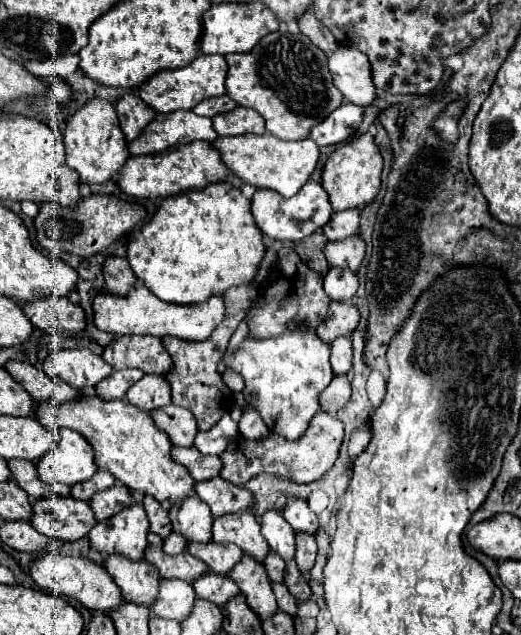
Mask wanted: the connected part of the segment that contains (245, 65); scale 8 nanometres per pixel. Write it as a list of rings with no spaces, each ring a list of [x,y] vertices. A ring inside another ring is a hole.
[[[285,21],[275,33],[265,35],[249,53],[231,53],[225,55],[229,71],[225,79],[227,95],[249,109],[255,109],[265,119],[265,129],[279,139],[305,139],[309,135],[309,127],[321,123],[325,115],[335,111],[343,95],[333,87],[333,79],[327,67],[327,55],[317,49],[303,33],[299,33],[295,21]]]

